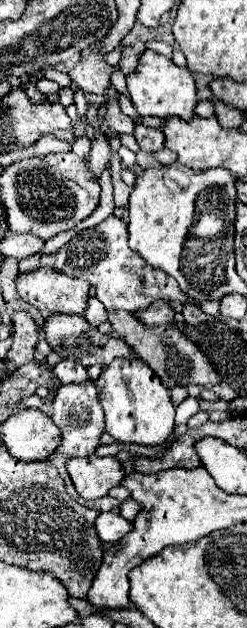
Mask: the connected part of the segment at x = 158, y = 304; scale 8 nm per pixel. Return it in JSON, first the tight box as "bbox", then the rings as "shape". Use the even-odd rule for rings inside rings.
{"bbox":[133,301,175,325],"shape":[[[155,301],[149,307],[133,313],[139,321],[143,321],[145,325],[165,325],[171,323],[175,317],[175,311],[165,303],[165,301]]]}

